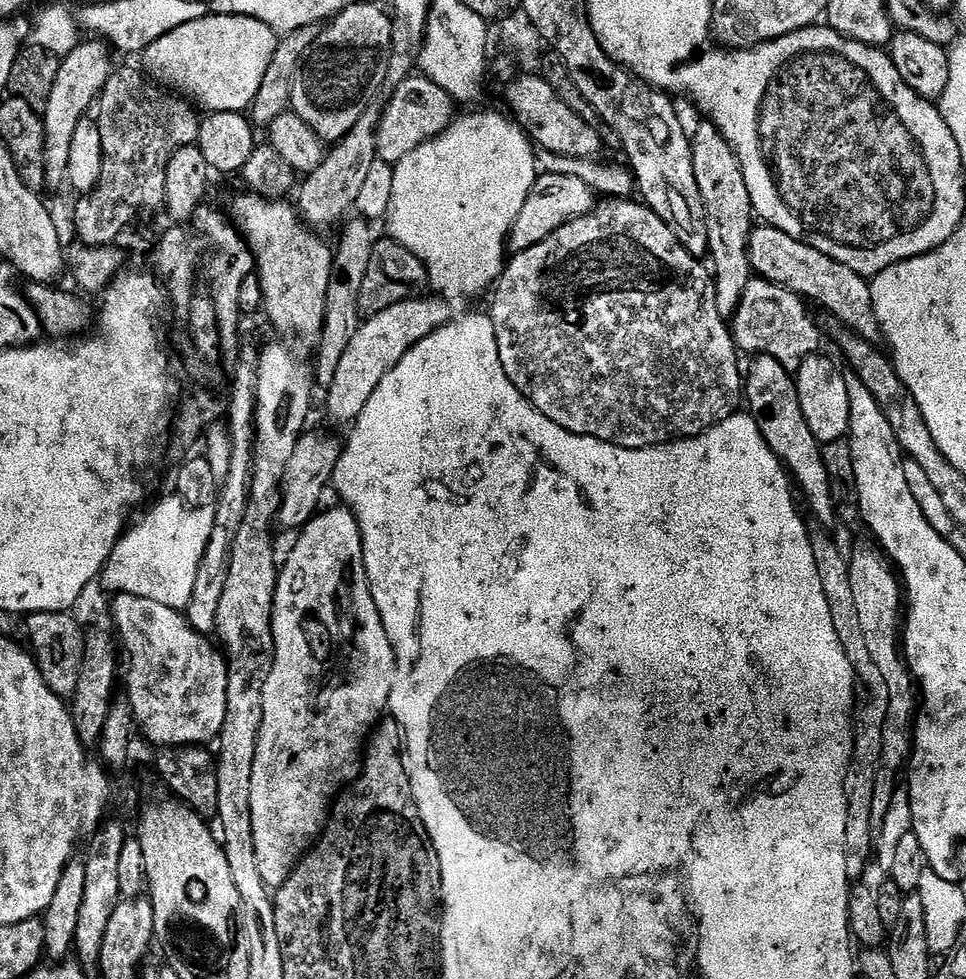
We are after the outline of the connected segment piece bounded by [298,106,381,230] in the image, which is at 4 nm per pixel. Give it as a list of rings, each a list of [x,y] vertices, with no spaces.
[[[379,107],[367,108],[362,118],[358,118],[354,130],[350,130],[350,134],[346,134],[341,140],[335,141],[329,147],[332,149],[329,150],[328,157],[325,160],[323,157],[312,171],[303,177],[304,185],[300,188],[298,211],[305,224],[316,230],[328,228],[331,224],[339,225],[349,215],[347,212],[359,202],[360,195],[372,176],[372,167],[378,164],[376,131],[380,125],[380,113]]]

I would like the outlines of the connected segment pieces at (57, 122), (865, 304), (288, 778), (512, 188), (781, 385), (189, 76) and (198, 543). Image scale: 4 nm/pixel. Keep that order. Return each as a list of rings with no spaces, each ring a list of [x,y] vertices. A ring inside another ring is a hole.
[[[96,38],[80,42],[72,53],[60,60],[58,78],[54,78],[54,90],[50,90],[50,102],[46,102],[46,110],[42,114],[44,122],[44,183],[49,189],[65,183],[70,166],[70,138],[74,138],[74,130],[78,122],[85,119],[88,107],[97,103],[100,93],[106,86],[108,76],[114,69],[114,63],[108,52],[107,43]]]
[[[771,226],[753,227],[750,255],[752,271],[757,277],[779,284],[789,293],[797,292],[808,300],[817,300],[830,315],[837,316],[844,323],[841,325],[845,329],[864,340],[876,342],[881,339],[880,323],[872,305],[872,287],[865,277],[850,270],[850,266],[842,266],[842,262],[822,254],[822,250],[814,250],[814,246]]]
[[[339,507],[321,511],[299,529],[300,537],[288,561],[285,564],[283,561],[279,569],[276,594],[272,597],[274,651],[268,677],[266,672],[260,690],[260,729],[250,782],[254,854],[260,880],[270,890],[284,885],[304,853],[324,831],[330,805],[360,774],[365,737],[389,711],[396,649],[378,614],[378,606],[374,606],[356,515],[347,507]]]
[[[476,112],[461,120],[453,119],[445,132],[410,150],[391,169],[387,235],[424,264],[431,291],[441,297],[480,296],[495,285],[506,267],[508,235],[536,184],[537,149],[516,120],[505,116],[500,112]]]
[[[753,355],[750,362],[752,365],[749,368],[747,365],[746,379],[742,384],[742,392],[747,403],[748,400],[752,403],[750,414],[755,418],[758,430],[762,430],[762,438],[766,438],[770,450],[774,450],[780,463],[790,473],[799,495],[804,495],[808,499],[808,508],[816,515],[815,523],[829,526],[828,524],[838,520],[838,509],[830,490],[826,462],[822,462],[823,447],[816,441],[814,434],[810,434],[806,418],[802,418],[795,375],[787,372],[782,363],[770,356]]]
[[[209,14],[198,21],[178,26],[154,41],[142,53],[142,68],[157,85],[187,98],[193,105],[208,108],[204,110],[209,113],[244,112],[251,109],[256,100],[258,90],[262,86],[262,78],[266,78],[266,70],[276,53],[277,43],[277,33],[254,18]]]
[[[169,496],[169,500],[158,501],[141,518],[140,524],[133,528],[131,525],[121,535],[110,554],[102,580],[113,588],[113,593],[134,594],[138,598],[150,598],[150,602],[162,602],[162,606],[184,610],[194,594],[198,562],[202,562],[206,542],[210,542],[216,513],[211,507],[190,508],[179,496]]]

